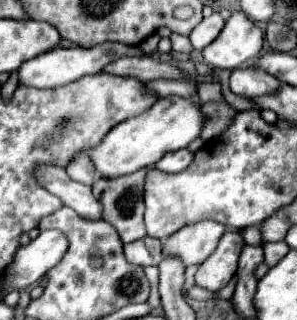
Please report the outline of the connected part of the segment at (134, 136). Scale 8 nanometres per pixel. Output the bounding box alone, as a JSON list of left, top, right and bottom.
[88,97,204,179]

